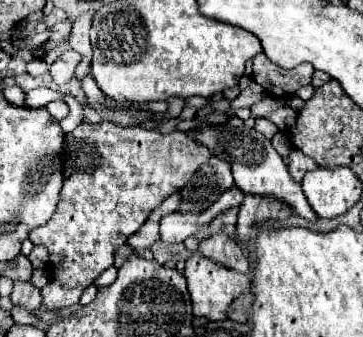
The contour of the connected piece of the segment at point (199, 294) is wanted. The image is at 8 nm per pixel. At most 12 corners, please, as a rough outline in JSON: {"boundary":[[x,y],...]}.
{"boundary":[[198,252],[184,276],[194,316],[224,320],[250,276]]}

